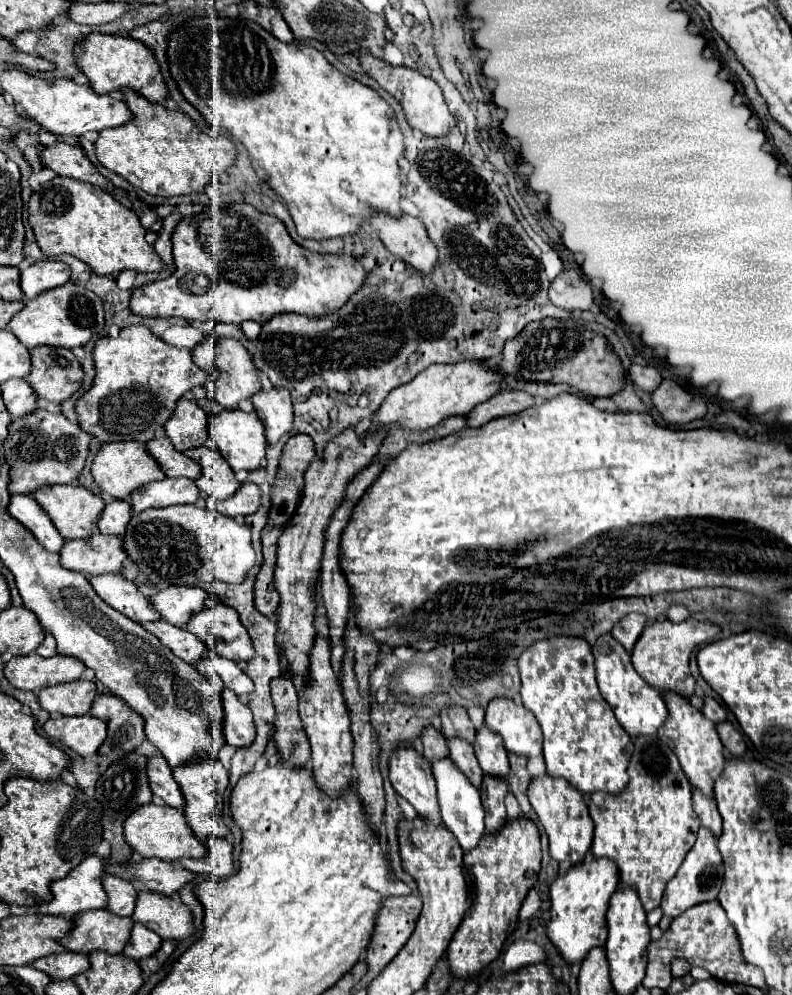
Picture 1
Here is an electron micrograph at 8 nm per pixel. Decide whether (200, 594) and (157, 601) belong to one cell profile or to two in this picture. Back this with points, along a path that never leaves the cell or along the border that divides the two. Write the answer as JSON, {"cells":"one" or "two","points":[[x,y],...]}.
{"cells":"one","points":[[185,602],[176,602]]}

